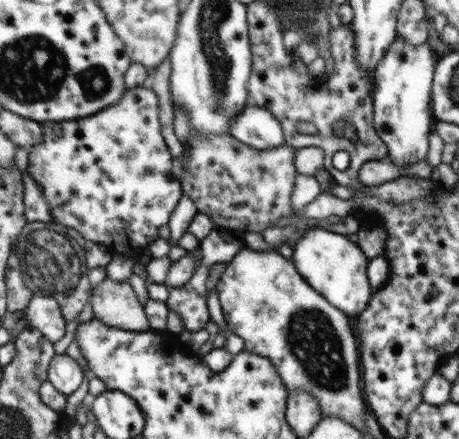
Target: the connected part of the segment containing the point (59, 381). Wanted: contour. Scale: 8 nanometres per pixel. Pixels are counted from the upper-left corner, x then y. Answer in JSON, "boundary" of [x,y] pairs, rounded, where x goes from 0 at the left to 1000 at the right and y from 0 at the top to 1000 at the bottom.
{"boundary":[[[146,806],[122,809],[111,822],[102,863],[135,897],[153,900],[183,870],[181,845],[170,825]]]}

